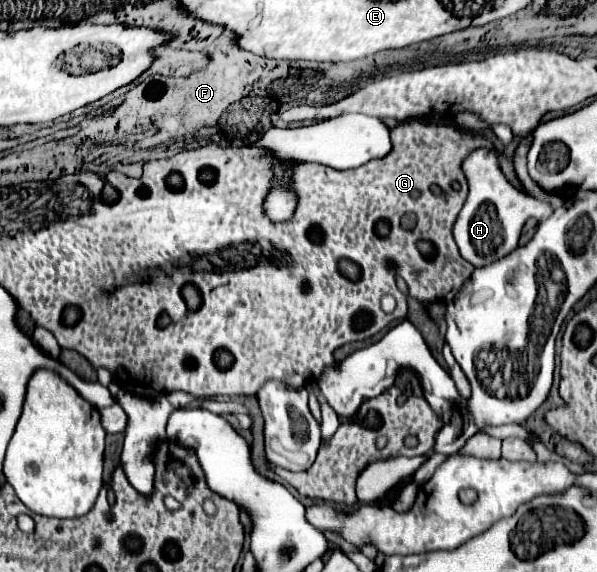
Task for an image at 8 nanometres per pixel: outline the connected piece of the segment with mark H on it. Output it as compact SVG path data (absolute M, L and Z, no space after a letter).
M475 119L473 123L475 123L473 127L479 127L481 131L491 129L495 139L493 139L493 147L475 149L461 163L461 169L469 183L469 195L467 195L467 201L455 221L453 237L455 237L455 243L457 243L463 259L473 263L475 267L483 267L485 263L493 263L495 259L509 255L519 245L521 227L525 225L525 221L531 215L547 215L549 217L553 213L553 209L551 209L551 205L537 201L535 197L515 189L503 175L497 155L499 155L501 147L505 147L513 141L511 129L503 127L503 125L489 127L487 123L479 121L479 119Z

